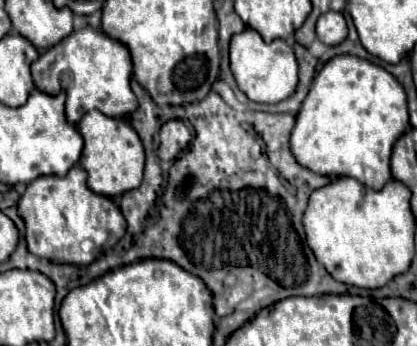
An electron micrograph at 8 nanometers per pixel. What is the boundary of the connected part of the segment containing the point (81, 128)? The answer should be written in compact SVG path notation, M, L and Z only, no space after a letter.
M92 110L84 114L84 118L78 122L76 128L84 138L80 166L88 174L88 188L92 192L114 198L140 186L142 174L144 174L144 148L136 130L132 130L132 126L126 120L108 118Z

